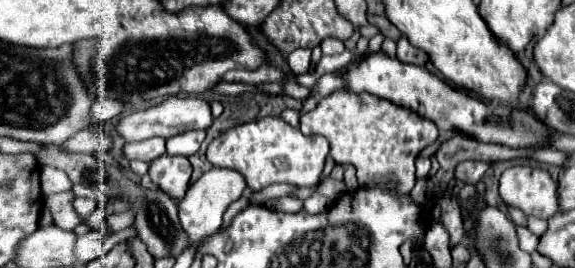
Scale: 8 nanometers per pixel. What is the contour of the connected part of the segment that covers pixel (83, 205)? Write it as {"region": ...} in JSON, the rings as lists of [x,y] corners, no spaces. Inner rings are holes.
{"region":[[[75,198],[75,200],[73,200],[73,208],[75,208],[75,212],[85,220],[85,218],[95,210],[95,202],[89,200],[89,198]]]}

